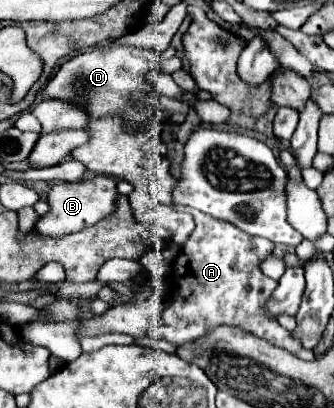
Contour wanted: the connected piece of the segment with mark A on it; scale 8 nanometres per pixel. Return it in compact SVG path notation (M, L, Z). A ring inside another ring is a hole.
M189 207L177 209L193 215L195 231L187 237L181 253L171 267L171 301L167 303L167 311L173 313L173 323L161 323L161 327L157 327L157 337L171 341L173 345L181 345L203 337L219 323L229 323L283 349L289 349L303 361L315 359L315 353L299 347L299 341L295 341L287 329L283 329L271 315L267 315L265 303L275 291L277 281L265 277L259 271L259 263L263 257L273 253L273 243L267 239L251 237L237 227L231 227L231 223L211 219L201 211Z

